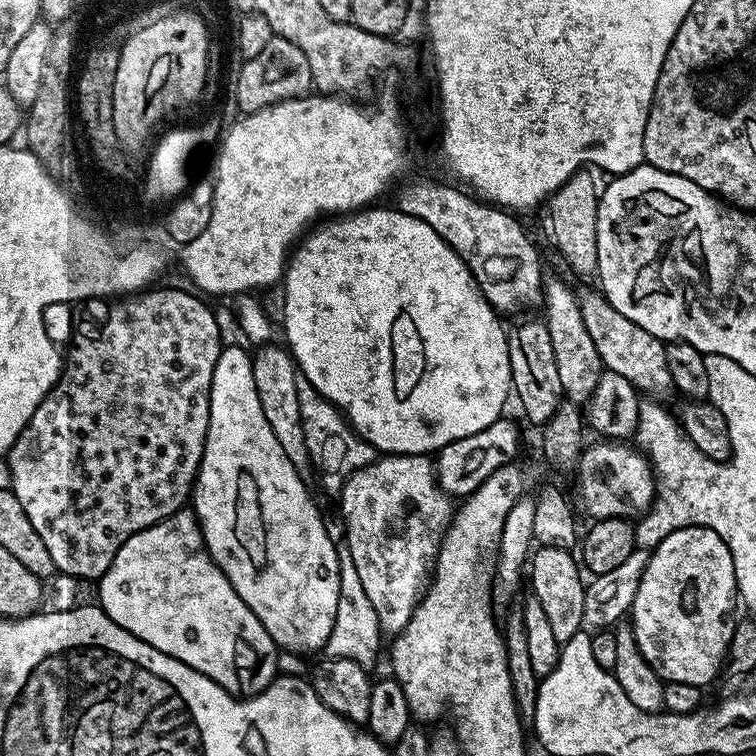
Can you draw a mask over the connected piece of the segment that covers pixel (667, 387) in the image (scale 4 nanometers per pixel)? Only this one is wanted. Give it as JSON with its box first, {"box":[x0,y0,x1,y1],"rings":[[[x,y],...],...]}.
{"box":[579,290,675,401],"rings":[[[598,290],[582,294],[579,303],[586,329],[607,371],[621,374],[636,386],[637,391],[650,395],[647,397],[655,401],[665,401],[666,397],[673,394],[675,386],[667,366],[667,345],[663,341],[620,314]]]}

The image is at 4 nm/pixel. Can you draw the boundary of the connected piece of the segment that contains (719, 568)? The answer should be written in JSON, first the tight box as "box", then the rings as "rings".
{"box":[630,528,738,686],"rings":[[[679,528],[651,549],[648,565],[634,594],[630,627],[638,642],[638,650],[642,650],[642,658],[650,662],[661,680],[669,684],[705,686],[716,675],[721,675],[728,658],[734,627],[732,611],[735,608],[738,608],[738,593],[734,578],[734,558],[730,558],[726,542],[722,542],[722,538],[718,538],[718,534],[709,528]]]}

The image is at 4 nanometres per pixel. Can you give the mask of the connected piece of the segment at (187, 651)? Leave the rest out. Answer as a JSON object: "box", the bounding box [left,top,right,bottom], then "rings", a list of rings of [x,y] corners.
{"box":[98,512,277,696],"rings":[[[175,512],[159,524],[126,538],[126,542],[122,542],[122,550],[114,554],[110,570],[100,577],[98,587],[99,607],[114,623],[142,638],[142,642],[154,646],[154,650],[162,650],[162,654],[178,658],[178,662],[198,670],[198,674],[206,674],[206,678],[218,682],[218,686],[222,686],[222,690],[231,696],[257,696],[276,679],[277,646],[270,634],[266,634],[262,622],[258,622],[254,610],[250,610],[250,606],[238,598],[238,590],[234,590],[230,578],[226,578],[219,564],[208,555],[195,512]]]}

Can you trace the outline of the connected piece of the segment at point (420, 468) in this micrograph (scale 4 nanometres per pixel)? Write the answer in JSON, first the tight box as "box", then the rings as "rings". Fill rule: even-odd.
{"box":[338,455,454,634],"rings":[[[381,455],[370,466],[350,474],[338,493],[340,512],[344,515],[344,528],[348,531],[348,556],[356,571],[355,583],[366,590],[366,598],[378,614],[381,633],[395,634],[410,622],[412,611],[418,606],[430,583],[436,556],[444,533],[454,515],[454,500],[436,479],[434,464],[428,456]]]}

